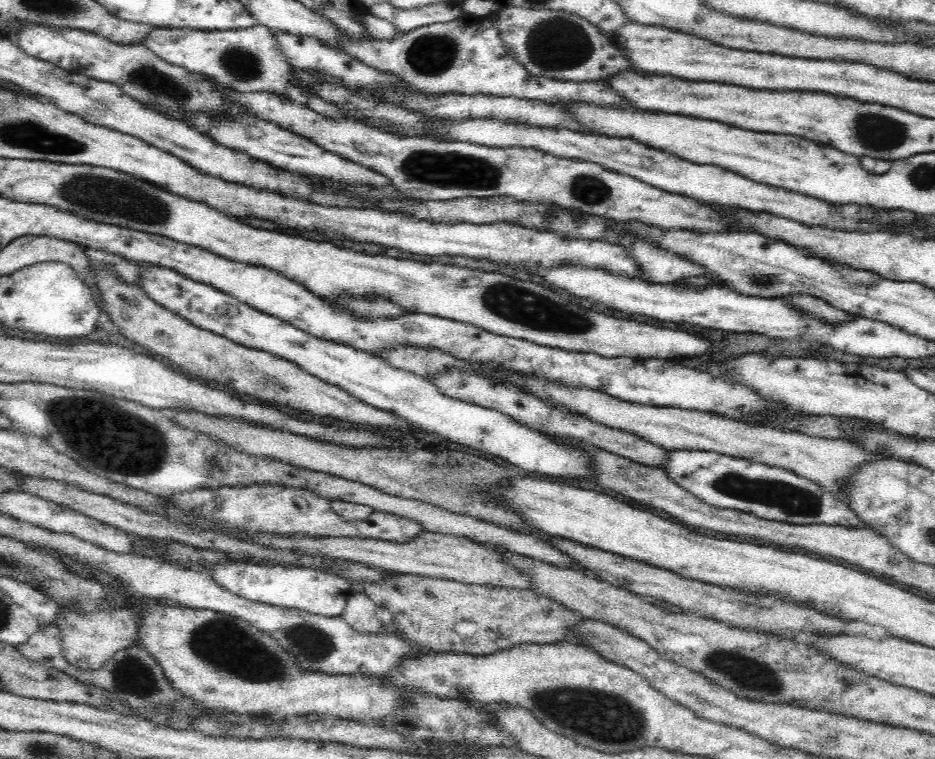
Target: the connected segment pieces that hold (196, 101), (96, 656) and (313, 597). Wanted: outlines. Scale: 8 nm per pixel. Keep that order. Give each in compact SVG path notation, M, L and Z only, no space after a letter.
M31 22L22 24L16 36L16 44L28 56L55 64L69 73L118 85L133 100L172 118L187 120L196 113L206 113L210 119L224 117L228 121L246 116L257 118L251 110L230 103L212 79L166 62L142 43L121 45L80 28L56 28Z
M59 606L55 624L62 631L61 647L66 662L82 671L90 672L102 668L106 661L114 656L114 652L118 652L118 649L128 648L128 646L138 643L136 618L138 618L138 613L132 607L127 609L116 607L89 613Z
M224 563L215 564L211 575L222 588L243 596L252 602L269 604L274 607L296 608L325 617L340 617L346 599L352 594L351 584L332 573L304 567L284 565Z

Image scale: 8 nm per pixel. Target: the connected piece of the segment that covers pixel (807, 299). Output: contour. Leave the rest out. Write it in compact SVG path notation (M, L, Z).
M786 294L780 296L785 304L794 307L801 316L809 316L809 318L816 318L823 322L823 324L832 324L833 326L840 326L846 322L854 322L856 315L848 313L842 308L836 308L830 303L826 302L821 296L812 296L811 294Z

